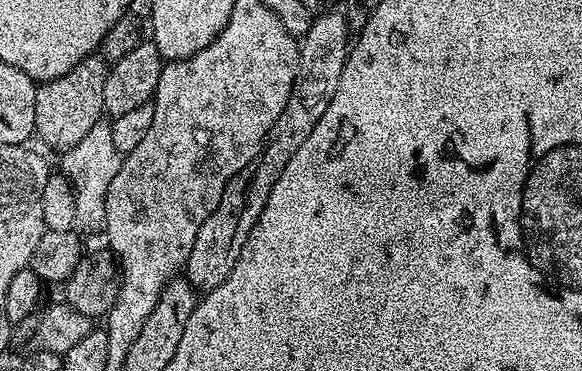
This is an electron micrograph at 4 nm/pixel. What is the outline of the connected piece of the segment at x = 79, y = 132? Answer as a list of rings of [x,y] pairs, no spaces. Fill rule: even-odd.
[[[91,55],[76,63],[72,71],[51,81],[43,81],[36,91],[34,132],[50,149],[67,151],[76,147],[84,135],[104,117],[104,79],[108,63],[100,55]]]

